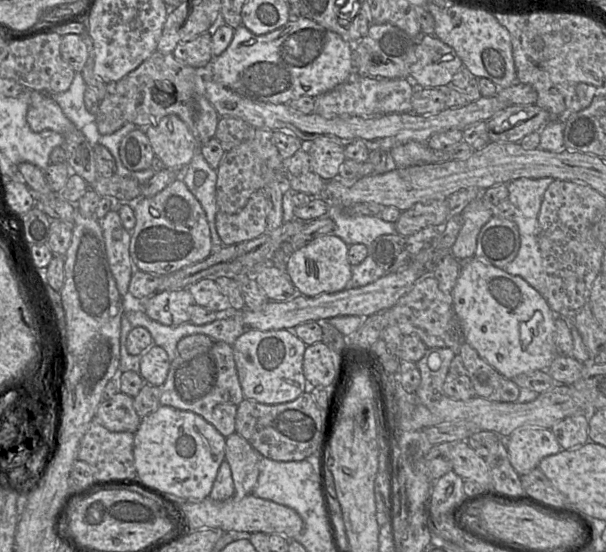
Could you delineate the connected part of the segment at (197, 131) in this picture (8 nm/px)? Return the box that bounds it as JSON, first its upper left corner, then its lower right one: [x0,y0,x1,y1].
[96,51,219,144]

